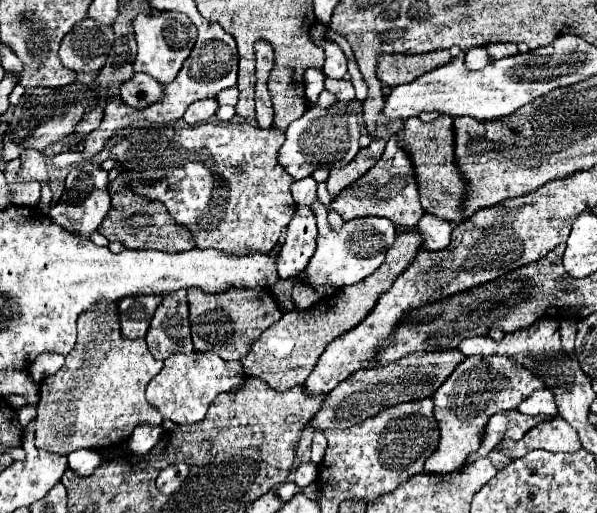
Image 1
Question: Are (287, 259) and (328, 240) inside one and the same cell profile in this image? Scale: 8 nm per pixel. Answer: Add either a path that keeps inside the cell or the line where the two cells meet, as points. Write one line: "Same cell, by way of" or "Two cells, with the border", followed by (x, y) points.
Two cells, with the border (297, 206), (310, 206), (312, 208), (318, 229), (316, 250), (304, 272), (300, 273), (299, 278)

